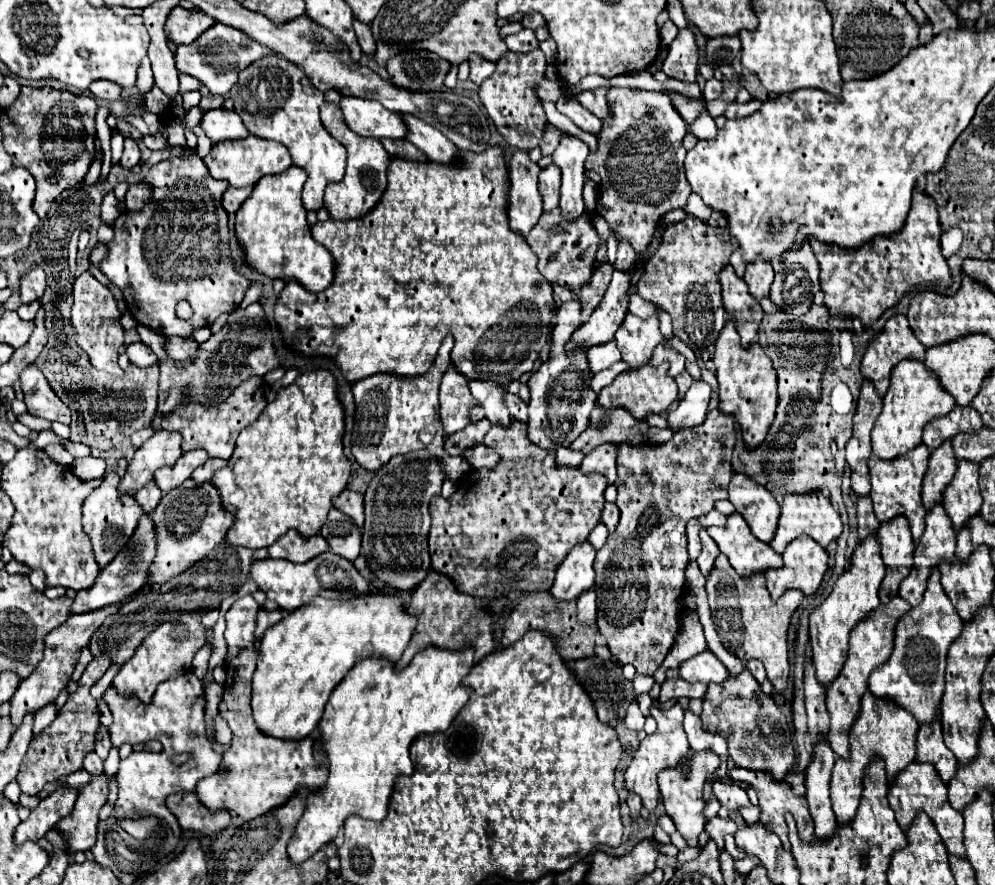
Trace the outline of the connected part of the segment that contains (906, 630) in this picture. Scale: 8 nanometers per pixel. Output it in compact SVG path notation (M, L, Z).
M932 572L926 584L926 592L916 608L896 624L896 640L892 656L876 668L870 676L870 692L878 698L888 698L914 714L918 722L930 722L940 712L940 698L944 692L944 670L946 654L950 644L960 636L962 620L948 600L940 584L940 572Z

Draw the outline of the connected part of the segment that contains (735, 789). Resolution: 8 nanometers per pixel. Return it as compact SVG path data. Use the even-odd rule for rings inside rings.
M714 780L712 788L714 788L714 796L722 804L726 804L728 810L732 810L732 812L736 812L740 806L748 806L750 804L746 790L740 788L738 784L726 784L722 780Z

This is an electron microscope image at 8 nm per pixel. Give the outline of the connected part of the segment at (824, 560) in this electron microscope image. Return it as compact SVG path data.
M798 536L788 544L782 554L784 564L764 572L766 586L776 600L788 588L798 588L804 594L814 594L828 568L828 552L810 540L810 536Z

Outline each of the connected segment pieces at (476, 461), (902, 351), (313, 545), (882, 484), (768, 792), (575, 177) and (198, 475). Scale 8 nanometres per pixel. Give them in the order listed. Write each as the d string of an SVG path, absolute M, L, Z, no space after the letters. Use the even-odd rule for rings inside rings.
M476 444L476 446L464 450L464 460L466 460L472 468L490 468L490 466L496 466L496 462L498 462L500 458L498 458L498 454L490 452L484 444Z
M896 314L892 318L888 318L886 326L874 334L874 338L870 340L866 352L864 352L864 358L862 358L862 374L864 378L872 380L878 394L884 396L886 390L888 390L888 384L890 384L890 370L904 358L918 358L918 360L924 360L924 354L926 354L926 348L920 344L920 340L916 340L912 328L908 328L908 318L904 314Z
M288 530L278 542L274 542L268 548L268 556L270 558L284 558L284 560L290 560L290 562L306 562L306 560L310 560L310 558L314 558L314 556L326 552L326 550L328 550L328 544L326 544L326 540L320 534L314 534L314 536L304 538L296 530Z
M918 444L916 448L912 448L912 452L906 452L904 456L900 456L900 460L876 460L876 456L870 456L870 460L868 460L868 468L870 468L870 476L872 476L870 498L874 502L876 518L880 522L886 522L900 514L906 516L910 522L914 542L918 542L924 532L926 508L922 506L922 500L920 500L920 488L922 488L922 478L924 478L926 466L928 466L928 456L930 456L930 452L924 448L924 444Z
M737 767L732 770L732 778L736 782L738 780L746 780L746 782L750 782L754 786L754 790L758 794L758 800L760 800L760 812L762 812L760 814L760 820L764 824L768 824L768 828L772 828L780 836L780 840L782 840L784 846L790 846L790 842L788 842L788 824L786 824L786 818L784 818L786 812L790 812L796 818L798 832L800 832L800 838L802 840L812 840L814 838L812 818L810 818L810 812L808 812L808 802L806 802L804 796L796 796L786 780L772 780L772 774L770 772L753 771Z
M564 134L552 158L554 164L562 170L562 188L560 188L560 210L566 220L572 220L584 214L582 202L582 182L584 182L584 160L588 156L588 146L572 136Z
M208 458L200 468L196 468L196 472L192 474L192 478L194 478L198 484L204 482L204 480L210 480L212 474L214 474L216 470L224 468L226 464L228 464L228 460L212 460L212 458Z

